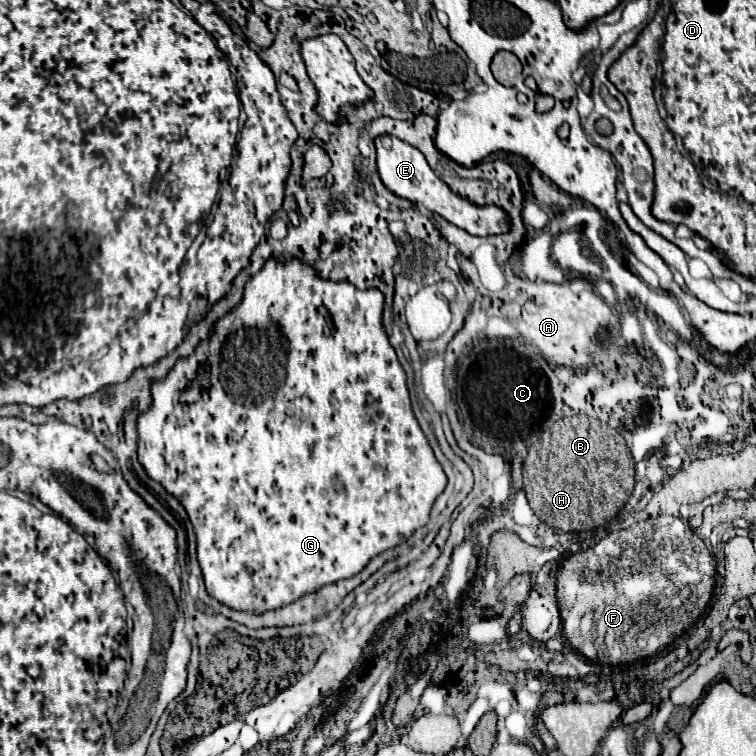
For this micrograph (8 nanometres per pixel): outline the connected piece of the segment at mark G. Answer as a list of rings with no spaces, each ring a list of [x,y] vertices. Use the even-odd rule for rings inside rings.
[[[268,258],[266,264],[262,266],[262,270],[260,270],[258,274],[254,274],[254,276],[248,278],[248,282],[246,282],[246,286],[244,286],[242,302],[240,302],[236,308],[232,308],[228,314],[224,314],[222,318],[218,318],[218,320],[214,322],[214,326],[212,326],[212,336],[206,338],[206,340],[202,340],[202,342],[196,346],[196,350],[194,350],[188,358],[180,358],[180,360],[172,366],[172,370],[166,374],[164,380],[152,380],[152,382],[150,382],[152,406],[150,406],[146,412],[140,412],[138,418],[136,418],[138,460],[140,460],[140,464],[144,466],[146,474],[148,474],[152,480],[160,482],[160,484],[166,488],[166,492],[172,494],[174,498],[178,498],[178,500],[182,502],[182,506],[186,508],[186,512],[188,512],[188,516],[190,516],[190,522],[192,522],[192,526],[194,526],[194,532],[196,532],[196,550],[198,550],[198,562],[200,562],[200,568],[202,568],[206,592],[208,592],[212,598],[216,598],[222,606],[228,606],[228,608],[234,608],[234,610],[240,610],[240,612],[252,612],[252,614],[264,614],[264,612],[268,612],[268,610],[276,610],[276,608],[280,608],[280,606],[288,606],[288,604],[300,600],[304,594],[316,592],[318,588],[322,588],[322,586],[326,586],[326,584],[332,584],[332,582],[338,582],[338,580],[356,576],[360,570],[364,570],[364,566],[370,562],[372,556],[382,554],[384,550],[388,550],[388,548],[392,548],[392,546],[398,546],[400,542],[404,542],[406,538],[410,538],[418,528],[422,528],[422,526],[428,522],[430,508],[432,508],[434,500],[444,492],[444,488],[446,488],[446,484],[448,484],[448,478],[446,478],[446,474],[444,474],[440,462],[436,460],[436,456],[434,456],[434,452],[432,452],[432,448],[430,448],[430,444],[428,444],[428,440],[426,440],[422,428],[418,426],[418,420],[416,420],[414,412],[412,412],[410,396],[408,396],[408,388],[406,388],[406,372],[404,372],[404,368],[400,366],[400,362],[398,362],[398,358],[396,358],[396,352],[394,352],[394,348],[392,348],[392,344],[390,344],[390,340],[388,340],[388,334],[386,334],[386,330],[384,330],[384,324],[382,324],[382,308],[384,308],[384,294],[380,294],[380,290],[358,290],[358,288],[352,286],[350,282],[324,280],[324,278],[320,278],[320,276],[316,274],[314,266],[310,266],[310,264],[306,264],[306,262],[298,260],[298,258],[292,258],[292,260],[286,260],[286,262],[278,262],[276,258]],[[318,304],[324,304],[324,308],[330,304],[330,308],[328,308],[328,312],[330,312],[328,318],[326,318],[324,314],[320,314]],[[272,322],[276,322],[276,324],[282,326],[282,330],[284,330],[288,342],[284,342],[284,334],[276,334],[276,330],[268,330],[268,334],[256,334],[256,330],[240,330],[240,334],[232,334],[232,342],[224,342],[226,336],[228,336],[230,332],[234,332],[234,330],[238,330],[238,328],[242,328],[242,326],[266,328],[266,326],[270,326]],[[202,360],[208,364],[208,374],[210,374],[208,388],[202,388],[200,396],[198,396],[194,402],[184,402],[184,400],[180,400],[180,392],[188,388],[188,384],[192,382],[192,378],[194,378],[194,374],[196,374],[196,370],[198,370],[198,364],[200,364]],[[224,386],[232,386],[234,400],[232,400],[232,396],[224,390]]]

